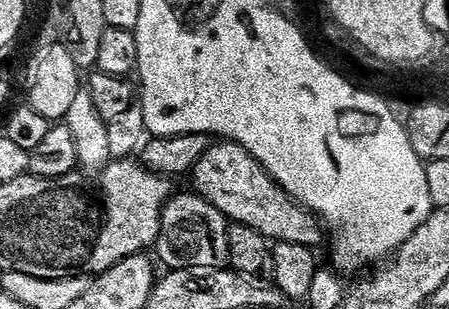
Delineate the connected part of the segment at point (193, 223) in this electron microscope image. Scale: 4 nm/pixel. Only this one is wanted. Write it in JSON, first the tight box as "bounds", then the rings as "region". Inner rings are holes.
{"bounds":[156,190,230,272],"region":[[[187,190],[179,194],[171,195],[167,200],[162,217],[160,218],[160,234],[156,245],[157,259],[167,265],[170,270],[188,270],[189,272],[208,272],[211,270],[222,270],[230,263],[230,255],[228,254],[228,234],[226,229],[228,221],[224,214],[220,214],[220,210],[216,210],[216,206],[212,206],[203,196],[199,196],[193,190]]]}

